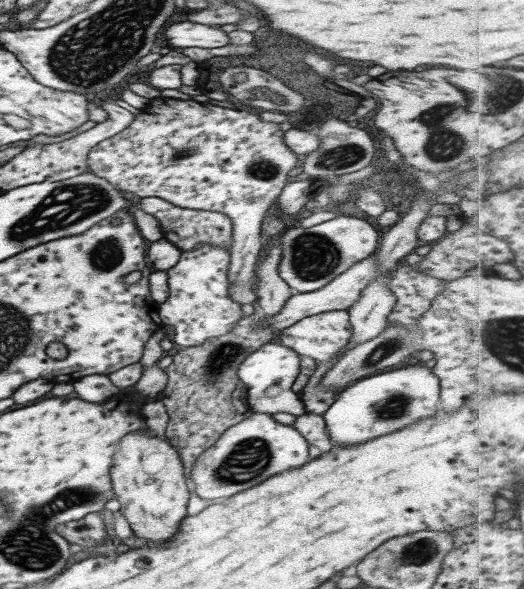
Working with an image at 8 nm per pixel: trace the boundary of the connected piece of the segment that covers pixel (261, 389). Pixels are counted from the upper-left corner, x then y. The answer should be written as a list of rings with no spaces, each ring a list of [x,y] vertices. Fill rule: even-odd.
[[[270,341],[249,353],[236,368],[236,377],[246,388],[248,405],[254,411],[289,413],[295,416],[306,413],[298,393],[290,390],[299,373],[299,355],[291,349]]]

